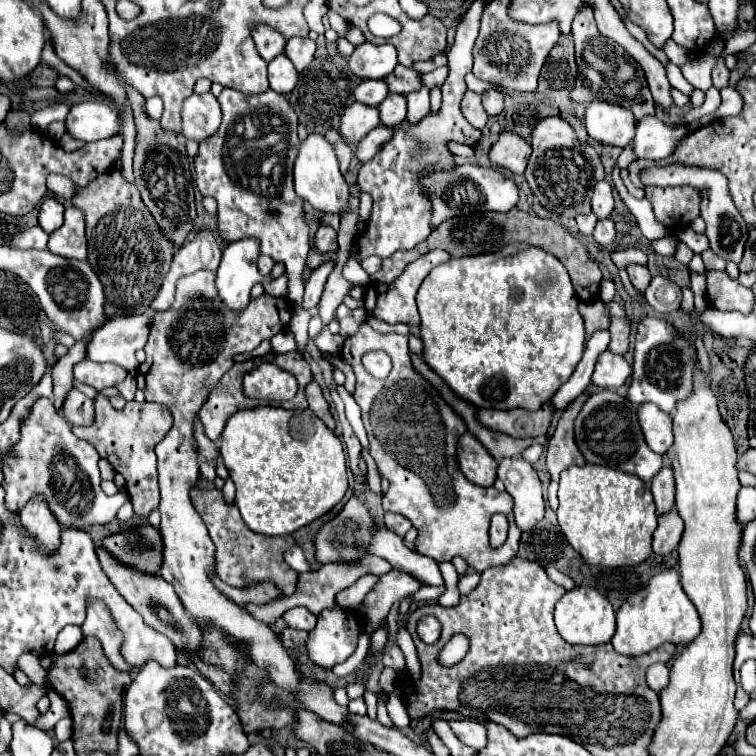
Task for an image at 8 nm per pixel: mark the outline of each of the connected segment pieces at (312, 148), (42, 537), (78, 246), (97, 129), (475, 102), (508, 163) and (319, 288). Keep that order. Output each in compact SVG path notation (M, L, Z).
M318 133L308 135L308 139L300 143L300 151L294 163L294 185L298 197L322 213L334 213L340 217L350 209L350 185L344 181L338 169L332 145Z
M32 497L20 511L20 519L24 529L38 539L42 551L50 553L56 549L60 523L56 523L56 515L48 509L48 503L42 497Z
M68 207L64 213L64 225L50 235L48 251L68 257L68 259L87 259L87 239L84 235L84 213L76 207Z
M86 101L86 107L72 107L66 117L66 133L80 141L98 141L116 135L116 111L104 101Z
M466 91L460 109L462 109L466 121L468 121L472 127L482 129L482 127L488 123L488 113L484 113L482 97L480 97L478 93L474 93L474 91Z
M500 133L500 139L492 145L488 157L492 165L504 167L518 175L524 173L530 153L532 153L530 145L516 133Z
M326 261L324 265L320 265L317 270L311 272L310 278L305 283L304 309L308 310L319 303L327 277L332 273L332 269L334 269L334 265L330 261Z

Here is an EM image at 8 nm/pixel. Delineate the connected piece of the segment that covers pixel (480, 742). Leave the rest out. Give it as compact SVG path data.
M454 719L448 721L454 735L464 743L470 745L472 749L482 749L486 745L486 729L480 721L462 721L462 719Z

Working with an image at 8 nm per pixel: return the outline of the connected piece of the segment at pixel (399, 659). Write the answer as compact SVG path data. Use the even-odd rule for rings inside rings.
M386 643L386 647L388 647L388 651L386 651L384 657L382 657L383 664L397 671L404 671L405 658L402 657L400 647L396 647L396 645L392 645L392 643Z

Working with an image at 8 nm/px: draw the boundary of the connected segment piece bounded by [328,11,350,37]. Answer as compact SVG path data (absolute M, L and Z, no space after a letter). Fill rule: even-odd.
M328 11L328 17L330 17L330 27L338 33L338 37L346 37L346 33L348 33L350 25L348 25L348 23L338 15L338 13Z

